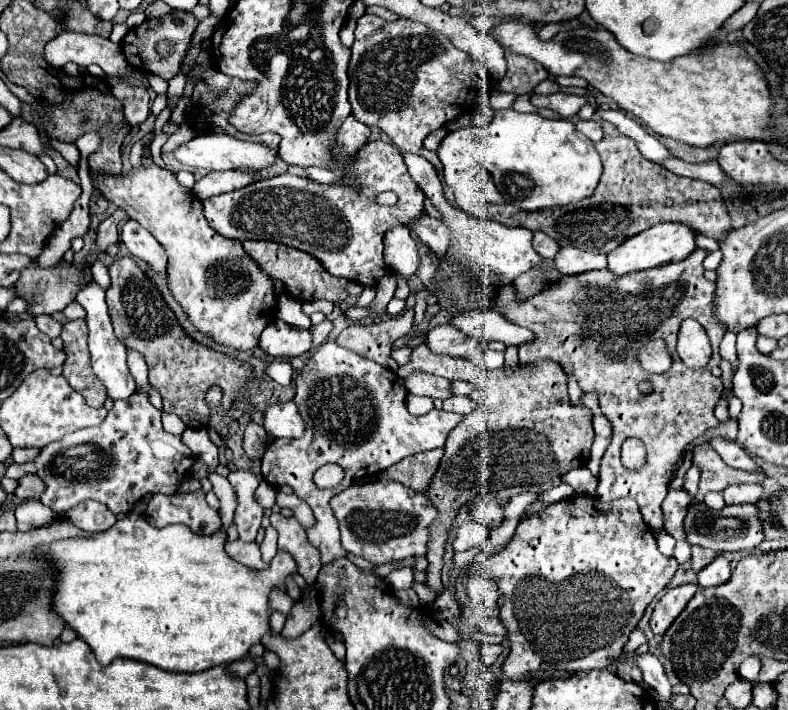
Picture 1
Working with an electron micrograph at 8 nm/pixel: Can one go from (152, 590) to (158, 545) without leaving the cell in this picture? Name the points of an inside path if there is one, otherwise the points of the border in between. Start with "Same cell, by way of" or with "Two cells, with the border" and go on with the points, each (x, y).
Same cell, by way of (154, 585)

